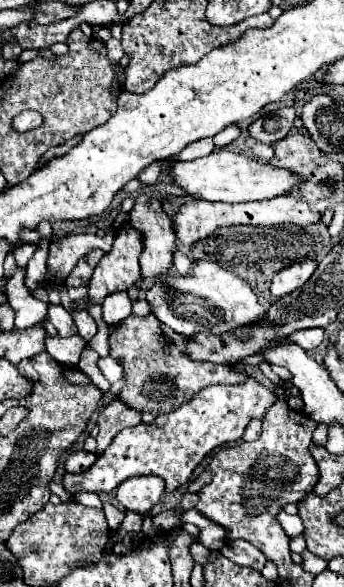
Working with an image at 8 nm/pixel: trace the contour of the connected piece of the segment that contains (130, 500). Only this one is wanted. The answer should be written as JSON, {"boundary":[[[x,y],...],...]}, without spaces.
{"boundary":[[[136,476],[128,478],[118,486],[118,502],[140,516],[144,516],[142,532],[144,534],[156,534],[152,524],[150,510],[160,502],[164,494],[164,480],[156,476]]]}

